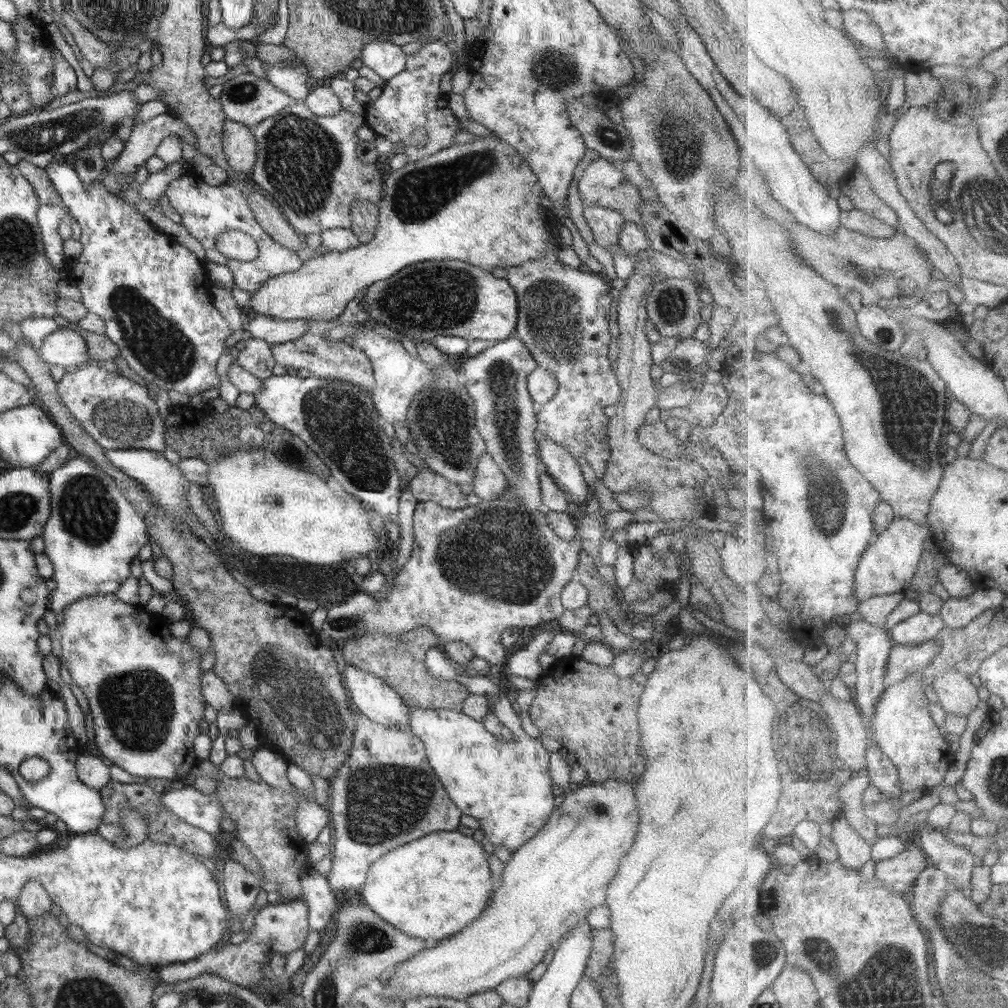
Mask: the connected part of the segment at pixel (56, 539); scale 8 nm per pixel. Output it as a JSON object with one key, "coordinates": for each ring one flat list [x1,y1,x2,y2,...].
{"coordinates":[[79,455,67,460,49,476,49,494,51,516,42,530,44,542,43,554,53,563,56,588,50,596,49,609,56,614,76,599,91,597,98,594,115,593,122,582,130,574,133,559,139,556,140,549,150,542,146,520,132,507,130,501,124,499,117,481,98,469,85,456]]}

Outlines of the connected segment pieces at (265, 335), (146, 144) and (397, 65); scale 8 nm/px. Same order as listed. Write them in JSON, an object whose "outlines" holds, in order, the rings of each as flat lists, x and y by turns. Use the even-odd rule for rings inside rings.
{"outlines":[[[260,313,247,315,245,330,252,334,252,339,260,339,271,345,282,344,300,339,310,331,306,320,273,319]],[[171,114,158,115,132,127,132,133,126,140,122,153,107,163,106,172,124,176,130,182,128,188,138,189,138,166,144,165,148,158,154,156,162,140,170,136,178,136,184,142,194,147,196,145,196,134,188,128,188,124]],[[373,41,365,45,360,59,385,82,402,73,407,64,407,56,401,46,385,41]]]}

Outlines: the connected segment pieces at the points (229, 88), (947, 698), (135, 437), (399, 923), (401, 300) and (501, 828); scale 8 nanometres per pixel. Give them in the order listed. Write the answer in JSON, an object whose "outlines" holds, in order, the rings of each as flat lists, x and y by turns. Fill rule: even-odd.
{"outlines":[[[240,74,223,85,220,105,228,120,250,127,278,114,295,98,254,74]],[[958,669,940,673,934,681,934,690,949,713,970,716,982,704,978,686,968,674]],[[90,361,64,373,57,383,57,391,72,416,102,448,156,452,163,452,166,448,166,425,158,413,156,401,150,398,146,387,124,377,120,372,110,373,98,366,98,362]],[[440,830,381,856,355,898,404,934,443,941,484,913,496,884,480,841,462,830]],[[428,260,405,266,387,280,366,288,358,306,369,313,369,321,384,324,414,342,430,342,431,338,438,335,454,335,465,338,469,343,474,340,487,340,494,344,510,338,516,330,518,320,518,297,504,278,497,278,491,271,468,262,455,260]],[[410,709,408,716,412,732,424,742,430,767,462,814,468,814,478,820,485,840,489,840,494,846,501,844,510,852,514,852,544,827,556,807,549,772,548,750,544,750,546,752,544,760,524,758,524,756,534,756,532,746,528,746,524,754,526,748,524,740,516,742,516,739,512,738,497,738,485,729,482,721,474,720,463,712,455,710]]]}

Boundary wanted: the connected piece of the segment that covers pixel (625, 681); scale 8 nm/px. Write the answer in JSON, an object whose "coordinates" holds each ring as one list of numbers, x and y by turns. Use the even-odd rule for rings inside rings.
{"coordinates":[[580,656,557,659,536,684,529,716,541,734,571,750,574,762,588,773,586,783,632,780,642,774,644,756,638,746,640,726,636,711,645,686,633,677,618,678,612,666,586,662]]}

